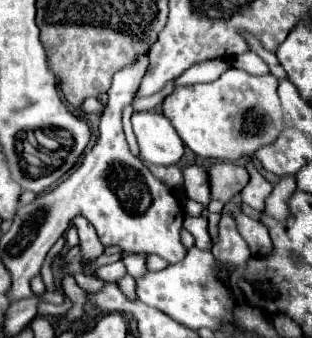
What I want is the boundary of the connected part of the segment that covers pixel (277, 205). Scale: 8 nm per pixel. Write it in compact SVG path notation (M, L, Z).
M294 176L280 178L280 182L274 186L272 194L266 198L266 212L276 220L284 220L288 216L286 200L294 190L296 190L296 178Z

